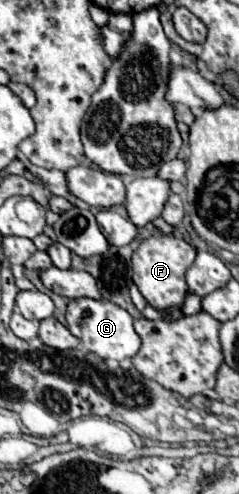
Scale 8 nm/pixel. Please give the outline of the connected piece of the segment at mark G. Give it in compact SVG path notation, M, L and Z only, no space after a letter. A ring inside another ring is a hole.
M74 298L66 308L66 326L82 342L86 352L94 352L100 358L124 360L132 358L140 350L140 336L132 328L132 316L108 300Z

